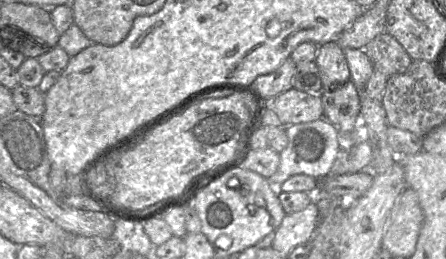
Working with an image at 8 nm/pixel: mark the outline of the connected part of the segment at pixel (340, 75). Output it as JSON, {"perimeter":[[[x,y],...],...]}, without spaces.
{"perimeter":[[[337,41],[319,45],[315,59],[323,89],[333,89],[350,80],[351,74],[344,49]]]}

